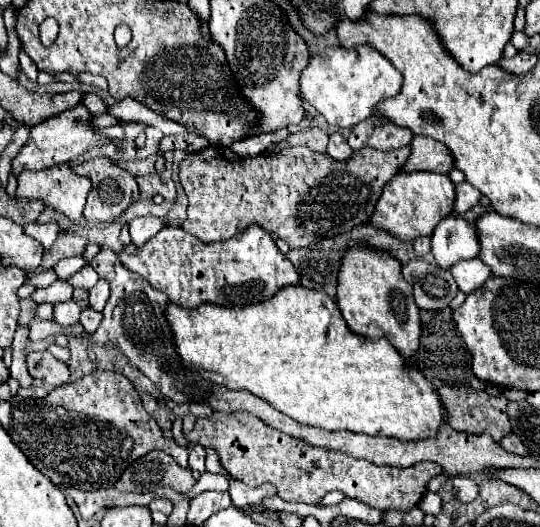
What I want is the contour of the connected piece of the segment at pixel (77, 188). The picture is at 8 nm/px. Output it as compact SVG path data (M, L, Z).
M59 164L41 172L29 172L23 170L17 178L17 200L39 200L43 202L47 208L53 208L61 214L65 214L71 222L77 222L83 216L83 208L85 208L85 198L91 190L91 180L89 178L81 178L75 172L69 170L67 164Z

